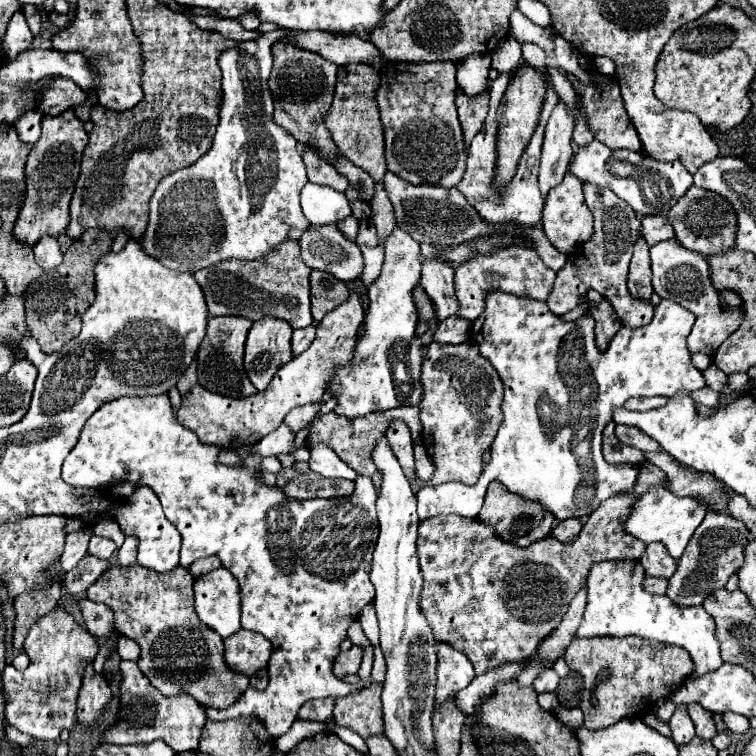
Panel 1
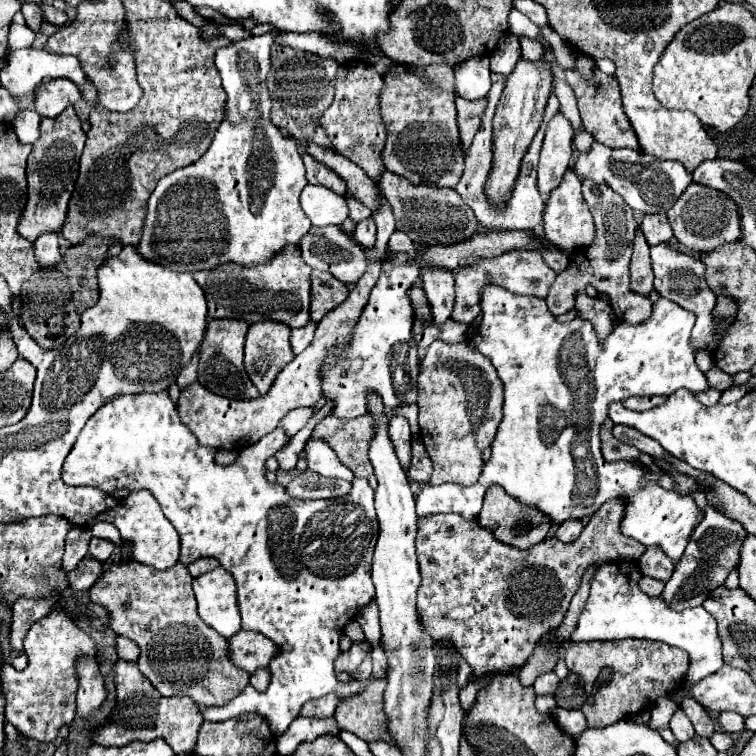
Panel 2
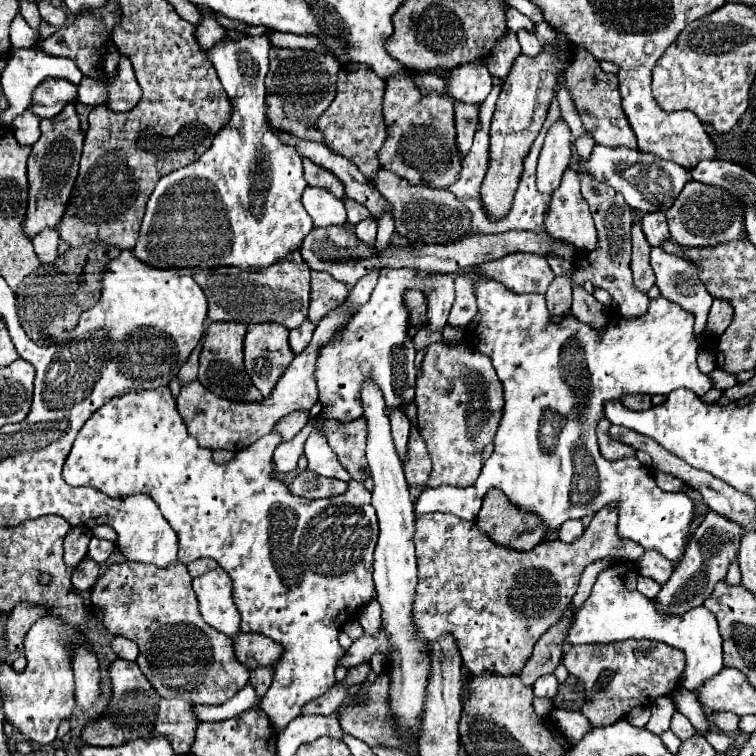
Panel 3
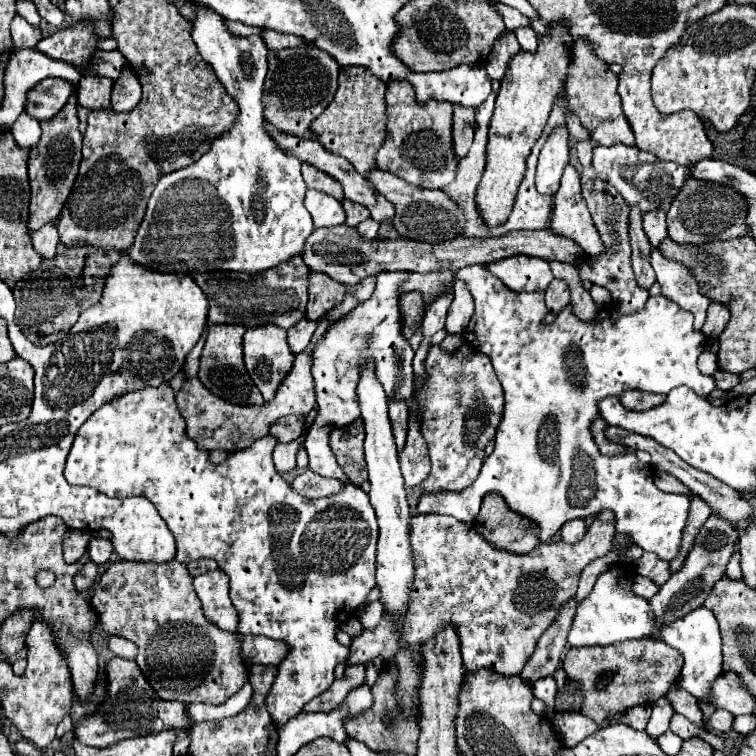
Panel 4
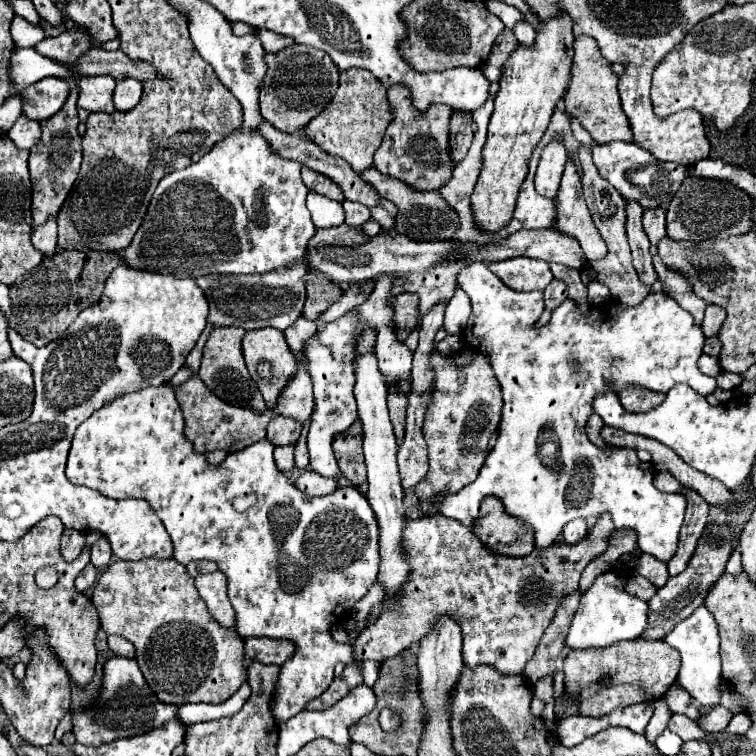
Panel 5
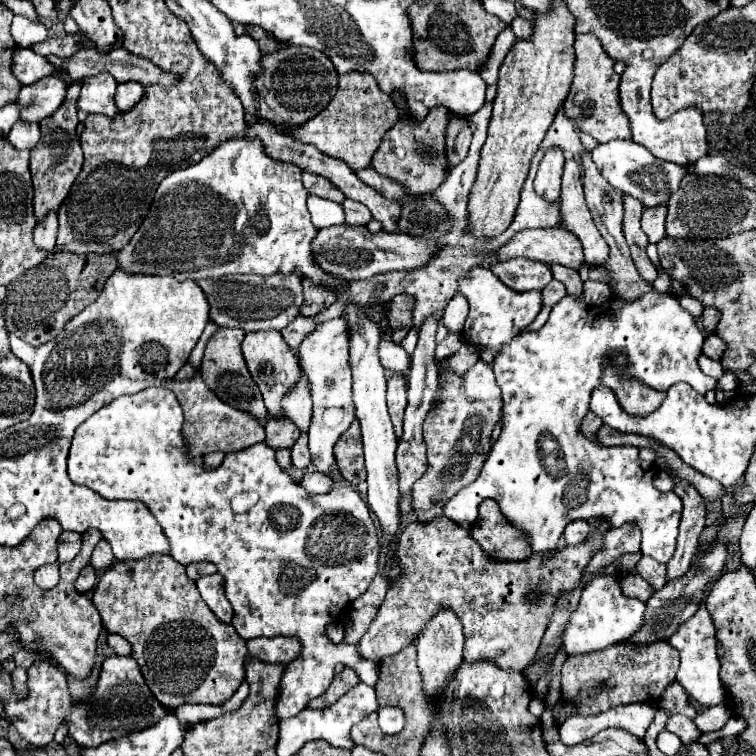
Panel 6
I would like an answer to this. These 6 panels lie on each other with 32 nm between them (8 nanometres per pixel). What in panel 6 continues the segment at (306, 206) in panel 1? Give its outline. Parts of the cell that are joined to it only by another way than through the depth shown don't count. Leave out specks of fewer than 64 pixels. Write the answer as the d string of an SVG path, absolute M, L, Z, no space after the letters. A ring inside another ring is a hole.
M308 196L308 210L312 214L312 224L318 230L345 222L344 210L340 208L340 204L324 200L320 196Z

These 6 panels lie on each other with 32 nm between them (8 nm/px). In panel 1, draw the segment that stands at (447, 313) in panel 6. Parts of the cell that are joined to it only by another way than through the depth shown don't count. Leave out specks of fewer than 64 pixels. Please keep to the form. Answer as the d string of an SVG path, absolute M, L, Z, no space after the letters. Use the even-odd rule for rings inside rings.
M508 244L508 248L494 248L488 256L480 256L480 252L472 252L472 256L466 260L466 264L460 264L456 268L454 276L454 290L456 298L460 300L460 316L466 316L470 320L476 320L484 312L484 300L488 298L488 292L502 290L508 294L514 294L518 298L530 298L530 300L542 300L546 302L552 284L554 284L556 272L550 270L540 256L524 246L524 244Z

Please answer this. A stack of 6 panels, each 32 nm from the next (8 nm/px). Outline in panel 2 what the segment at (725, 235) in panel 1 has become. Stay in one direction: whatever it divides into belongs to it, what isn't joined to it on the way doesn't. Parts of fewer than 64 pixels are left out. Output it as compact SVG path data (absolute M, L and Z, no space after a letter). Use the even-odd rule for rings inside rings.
M690 184L666 214L676 242L690 252L712 252L724 244L736 242L740 236L740 216L736 204L726 194L700 184Z

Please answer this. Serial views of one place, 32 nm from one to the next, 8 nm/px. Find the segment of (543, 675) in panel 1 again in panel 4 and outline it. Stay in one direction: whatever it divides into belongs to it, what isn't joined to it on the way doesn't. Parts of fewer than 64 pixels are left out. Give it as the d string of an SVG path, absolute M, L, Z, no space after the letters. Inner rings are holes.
M554 676L540 678L532 688L534 688L534 696L546 702L545 717L552 719L554 713L554 696L556 696L556 680L554 680Z

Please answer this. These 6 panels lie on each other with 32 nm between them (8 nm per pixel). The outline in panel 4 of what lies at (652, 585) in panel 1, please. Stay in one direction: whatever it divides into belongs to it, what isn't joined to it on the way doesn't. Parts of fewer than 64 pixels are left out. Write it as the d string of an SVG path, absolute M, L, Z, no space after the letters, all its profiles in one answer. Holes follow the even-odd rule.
M636 576L636 578L634 578L634 592L640 594L642 598L652 600L652 596L654 596L658 590L660 590L660 586L658 586L658 584L652 584L652 580L648 580L648 578L644 578L644 576Z

